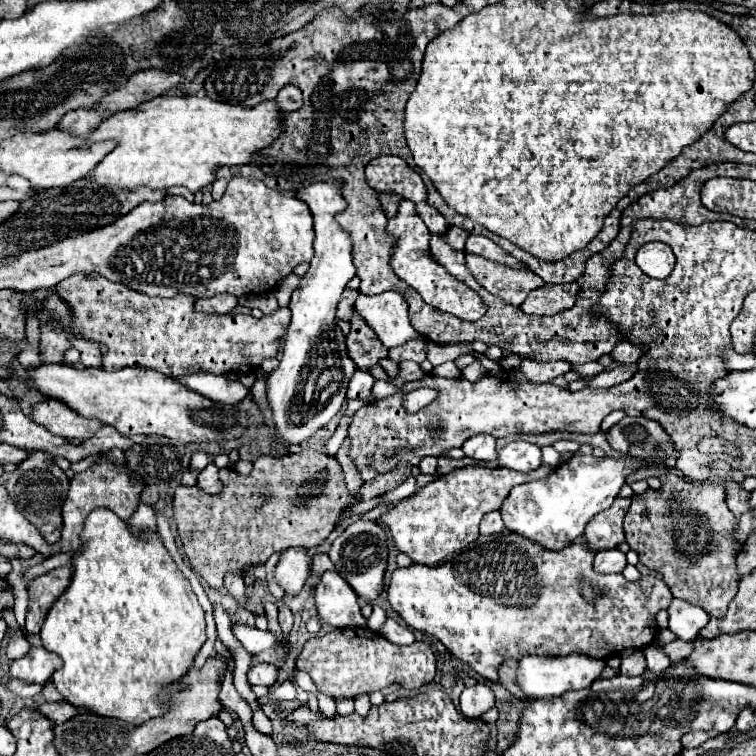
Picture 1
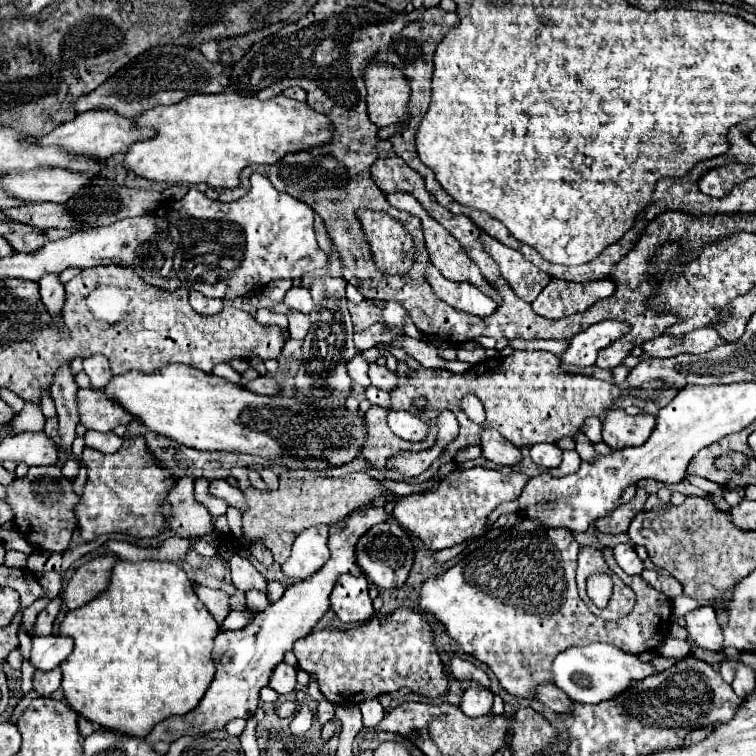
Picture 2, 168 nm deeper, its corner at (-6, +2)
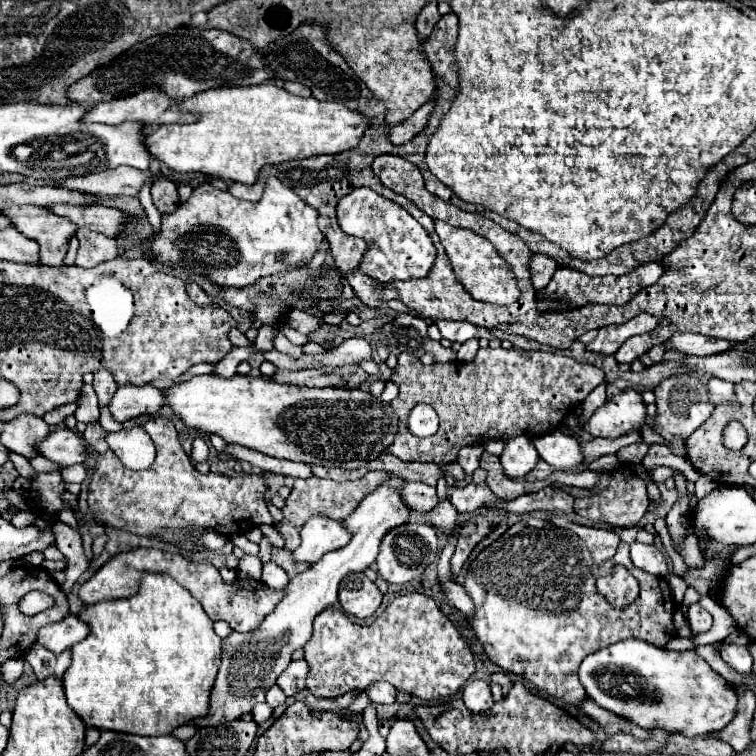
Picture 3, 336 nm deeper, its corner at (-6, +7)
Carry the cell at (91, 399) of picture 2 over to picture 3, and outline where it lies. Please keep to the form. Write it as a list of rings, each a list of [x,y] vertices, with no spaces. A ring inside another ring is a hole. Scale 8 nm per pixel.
[[[125,385],[125,387],[119,387],[117,393],[113,395],[109,411],[117,421],[123,423],[139,415],[155,415],[161,411],[163,405],[165,405],[165,399],[161,389],[153,385],[143,385],[143,387]]]

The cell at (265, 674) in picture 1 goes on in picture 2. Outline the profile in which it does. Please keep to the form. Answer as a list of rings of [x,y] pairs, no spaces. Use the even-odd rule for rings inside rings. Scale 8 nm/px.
[[[279,664],[275,668],[275,672],[271,674],[271,680],[269,680],[269,686],[277,692],[277,694],[289,694],[295,690],[297,686],[297,672],[293,666],[289,664]]]

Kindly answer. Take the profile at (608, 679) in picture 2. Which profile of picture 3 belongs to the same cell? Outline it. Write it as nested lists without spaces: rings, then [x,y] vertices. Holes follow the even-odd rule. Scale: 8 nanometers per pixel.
[[[627,639],[585,657],[585,661],[579,667],[579,679],[587,695],[595,703],[613,711],[619,717],[633,721],[643,729],[663,727],[665,731],[671,733],[697,737],[697,735],[721,731],[737,715],[735,687],[727,683],[719,673],[715,673],[695,651],[667,651],[641,639]]]

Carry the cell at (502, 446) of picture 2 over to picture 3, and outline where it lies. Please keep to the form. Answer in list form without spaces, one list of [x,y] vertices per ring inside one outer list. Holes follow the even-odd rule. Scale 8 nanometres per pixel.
[[[521,435],[505,443],[505,451],[501,455],[501,467],[507,477],[511,479],[525,477],[537,465],[537,461],[539,461],[539,453],[531,439]]]

